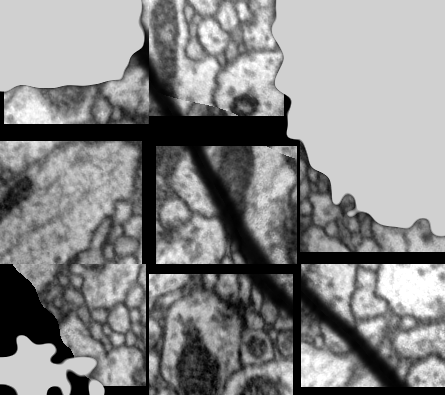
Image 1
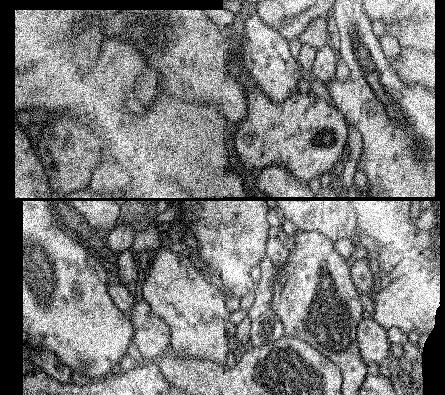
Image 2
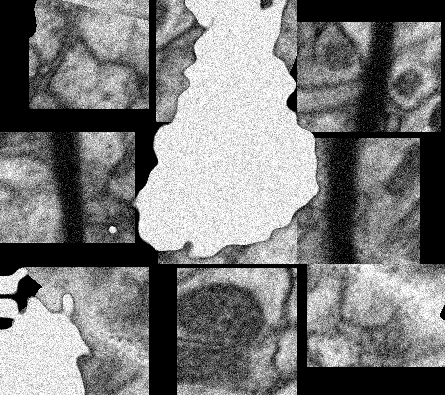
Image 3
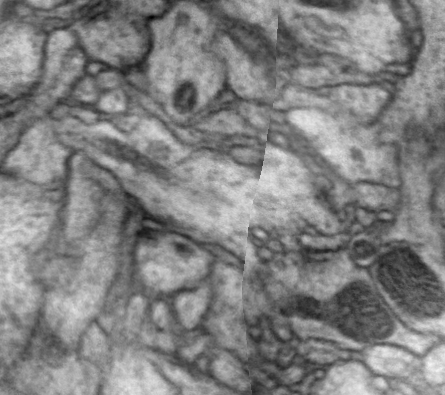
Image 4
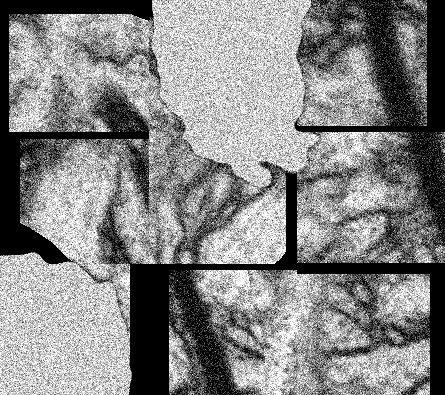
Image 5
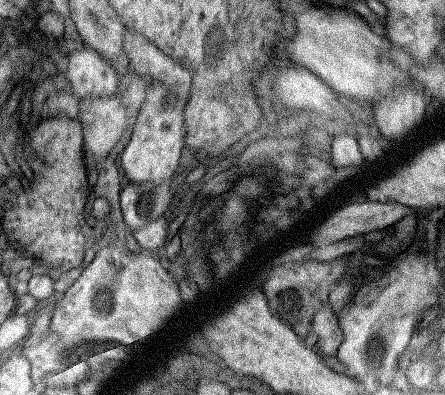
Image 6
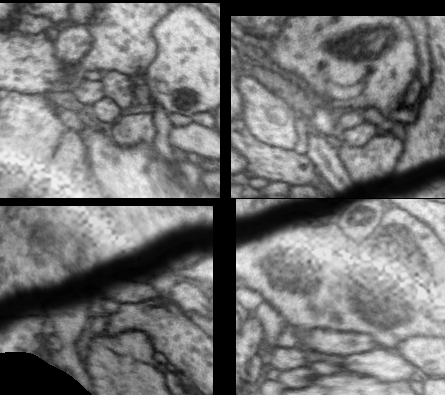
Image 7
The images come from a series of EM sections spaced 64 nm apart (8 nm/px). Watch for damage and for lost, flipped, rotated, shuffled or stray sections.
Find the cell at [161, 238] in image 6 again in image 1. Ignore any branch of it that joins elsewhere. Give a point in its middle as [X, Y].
[192, 252]

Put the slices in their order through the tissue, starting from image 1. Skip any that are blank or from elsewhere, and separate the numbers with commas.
1, 2, 4, 5, 7, 3, 6

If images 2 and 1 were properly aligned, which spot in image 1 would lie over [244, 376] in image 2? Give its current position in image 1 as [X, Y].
[308, 363]

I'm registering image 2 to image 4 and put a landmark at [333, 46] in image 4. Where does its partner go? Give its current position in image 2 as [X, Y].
[96, 300]

